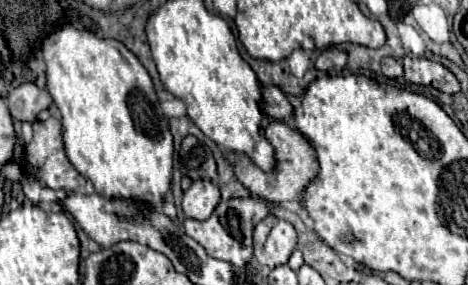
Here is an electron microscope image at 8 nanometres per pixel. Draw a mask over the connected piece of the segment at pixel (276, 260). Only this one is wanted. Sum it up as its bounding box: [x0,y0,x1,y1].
[254,215,296,269]

